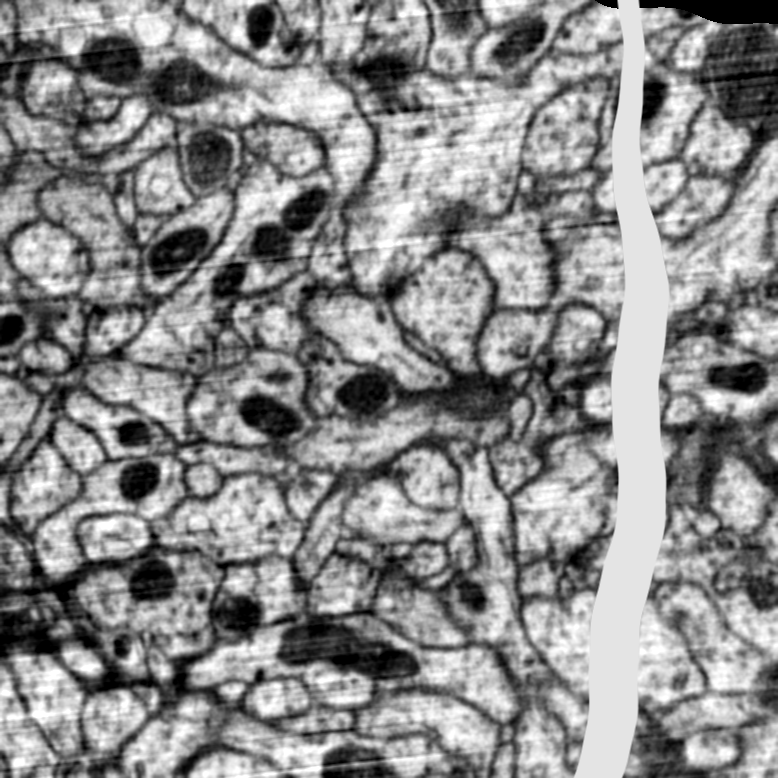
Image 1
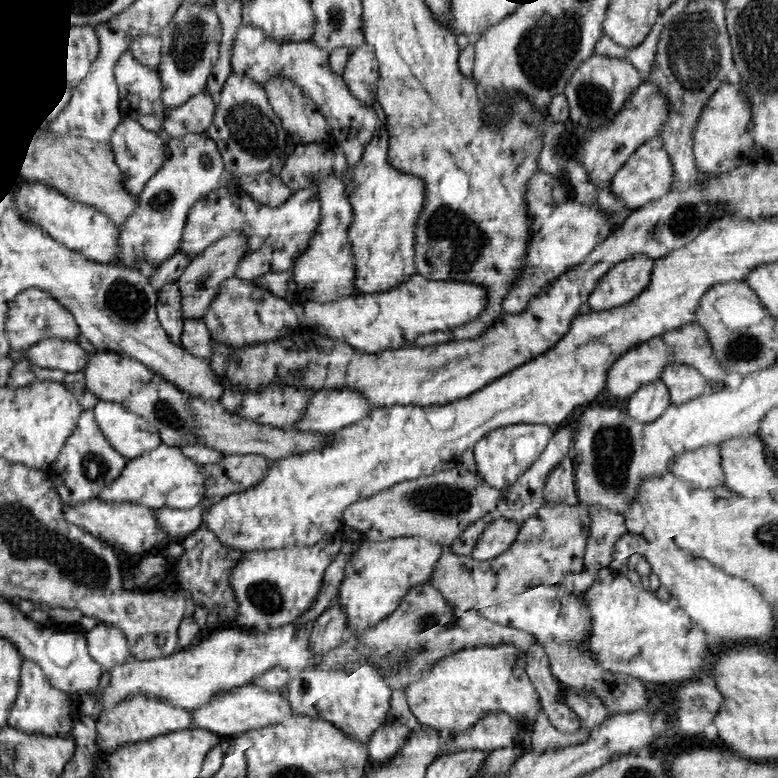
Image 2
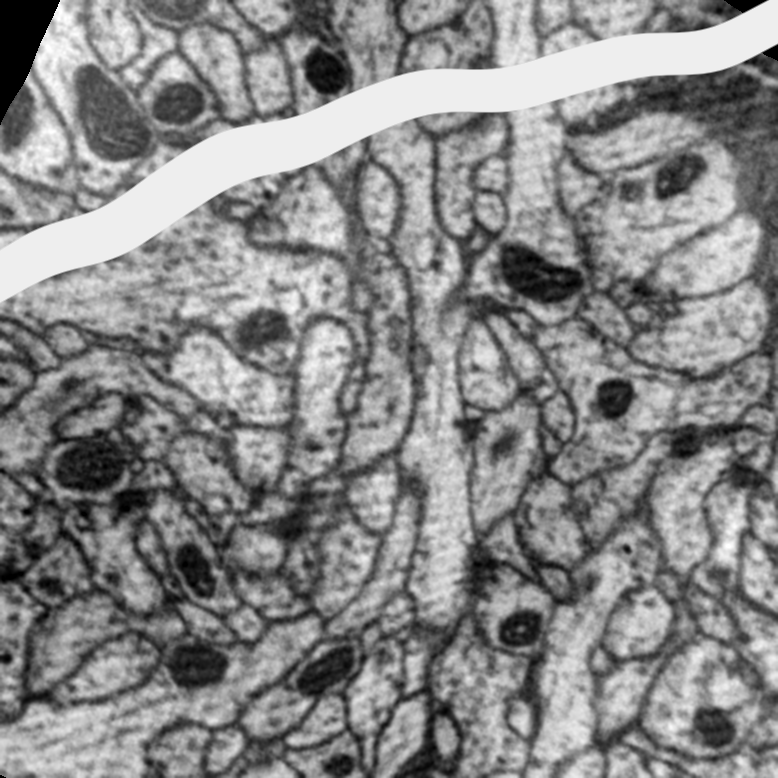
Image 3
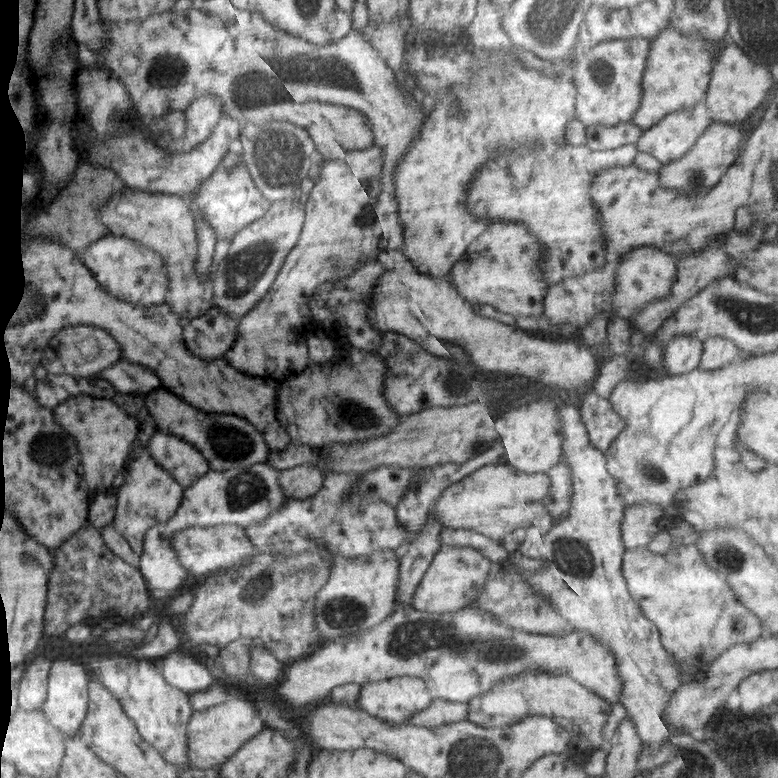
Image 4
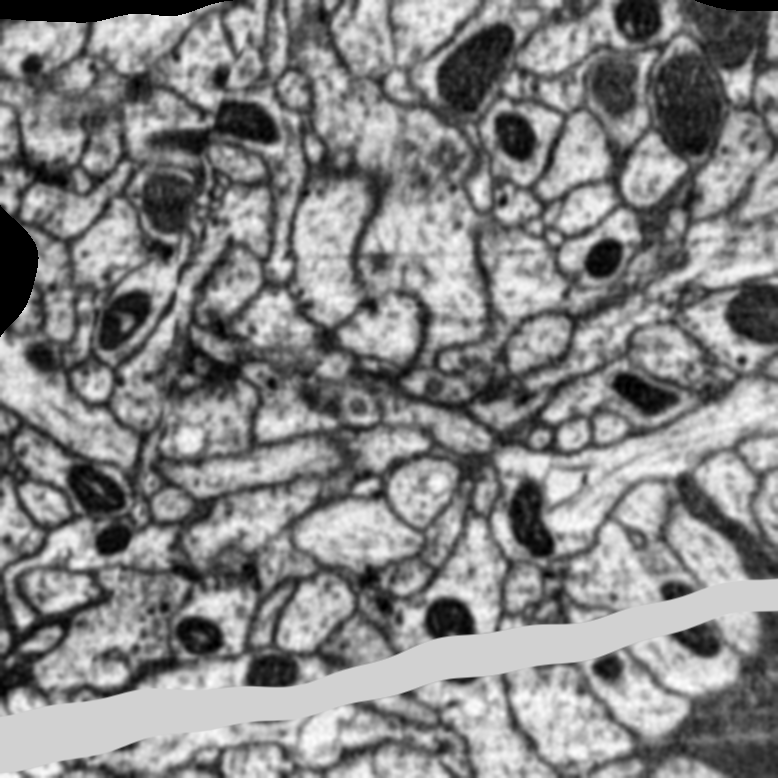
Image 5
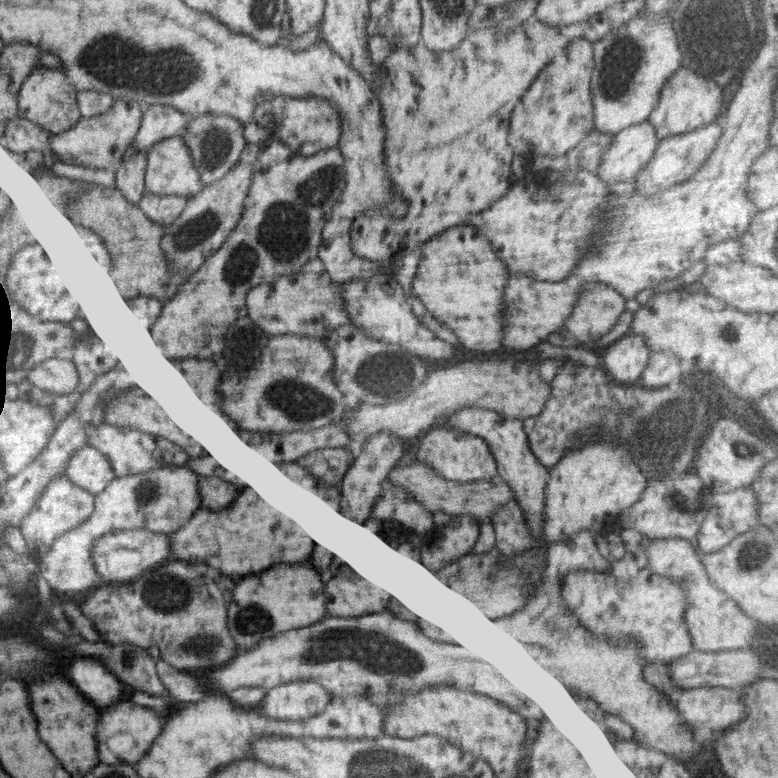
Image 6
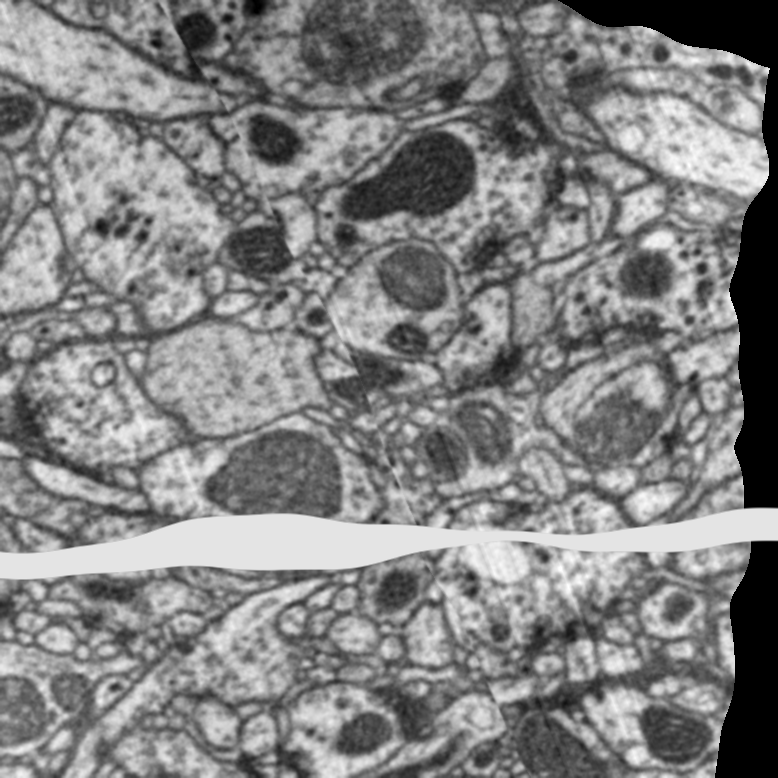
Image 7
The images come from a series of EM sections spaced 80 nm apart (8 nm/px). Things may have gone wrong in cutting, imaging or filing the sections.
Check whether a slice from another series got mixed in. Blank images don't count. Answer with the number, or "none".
7

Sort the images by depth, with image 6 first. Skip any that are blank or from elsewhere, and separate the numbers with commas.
6, 1, 4, 5, 3, 2

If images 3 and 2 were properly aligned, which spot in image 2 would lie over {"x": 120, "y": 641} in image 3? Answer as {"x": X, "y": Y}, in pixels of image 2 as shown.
{"x": 111, "y": 230}

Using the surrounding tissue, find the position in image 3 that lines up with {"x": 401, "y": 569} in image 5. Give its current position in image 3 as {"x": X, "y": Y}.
{"x": 550, "y": 426}

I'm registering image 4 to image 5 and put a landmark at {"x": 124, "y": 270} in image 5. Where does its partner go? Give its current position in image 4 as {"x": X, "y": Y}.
{"x": 238, "y": 227}

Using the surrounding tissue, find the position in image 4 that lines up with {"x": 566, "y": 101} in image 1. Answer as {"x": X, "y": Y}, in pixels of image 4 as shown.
{"x": 610, "y": 56}

